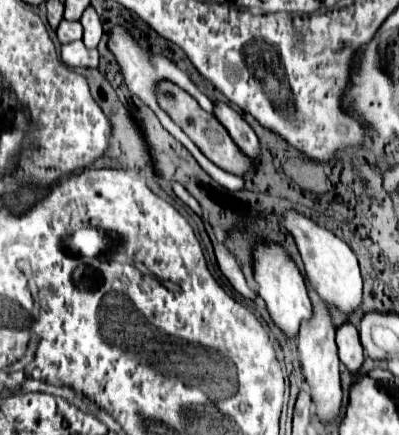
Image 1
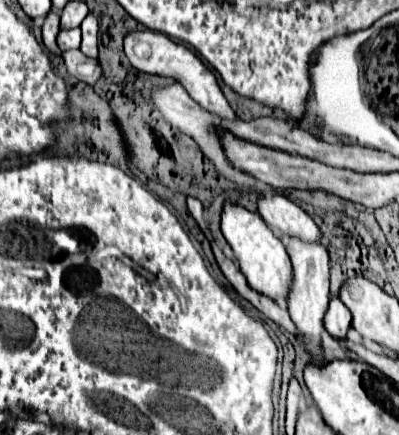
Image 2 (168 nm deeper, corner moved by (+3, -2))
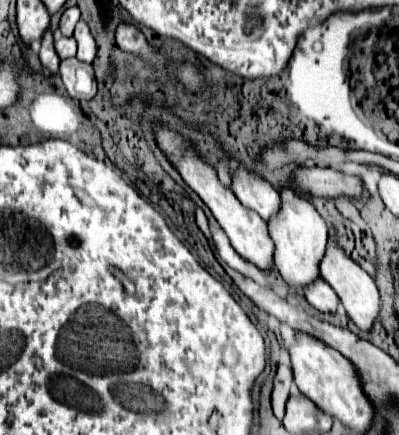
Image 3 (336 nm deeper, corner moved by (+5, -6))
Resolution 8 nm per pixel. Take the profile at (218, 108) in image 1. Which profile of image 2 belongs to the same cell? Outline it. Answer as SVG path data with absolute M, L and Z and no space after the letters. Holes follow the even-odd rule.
M132 31L126 35L124 39L124 53L128 57L128 61L132 63L132 67L150 73L150 75L162 75L162 77L172 77L178 83L182 83L182 87L188 91L188 95L206 111L210 111L212 115L218 115L224 121L238 121L236 113L232 111L232 107L228 105L226 97L222 95L222 89L216 83L214 73L210 73L206 69L206 65L184 45L174 43L172 39L168 39L164 33L154 33L154 31Z

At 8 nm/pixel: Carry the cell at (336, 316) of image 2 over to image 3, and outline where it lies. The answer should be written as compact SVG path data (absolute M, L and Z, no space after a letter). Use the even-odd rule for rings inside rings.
M318 279L316 283L312 283L312 287L304 291L304 297L312 307L316 307L322 313L334 313L340 305L338 295L332 291L328 283L324 283L324 279Z

